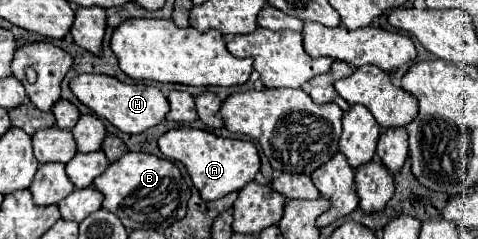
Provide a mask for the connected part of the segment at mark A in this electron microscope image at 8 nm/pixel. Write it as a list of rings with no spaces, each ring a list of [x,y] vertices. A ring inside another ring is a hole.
[[[195,128],[169,130],[159,138],[159,150],[167,158],[179,160],[187,168],[193,186],[199,190],[201,198],[207,202],[219,200],[231,192],[239,192],[243,186],[253,182],[255,174],[261,168],[259,152],[249,140],[219,138],[215,134],[195,130]]]

